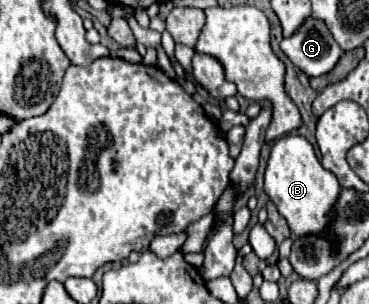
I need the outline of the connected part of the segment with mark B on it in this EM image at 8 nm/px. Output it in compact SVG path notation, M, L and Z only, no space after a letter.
M286 135L276 141L272 147L268 167L264 173L264 191L276 203L280 215L288 221L294 237L300 235L324 235L324 239L336 243L336 235L332 235L332 207L336 207L336 199L340 197L340 183L336 175L322 167L312 145L300 135Z

